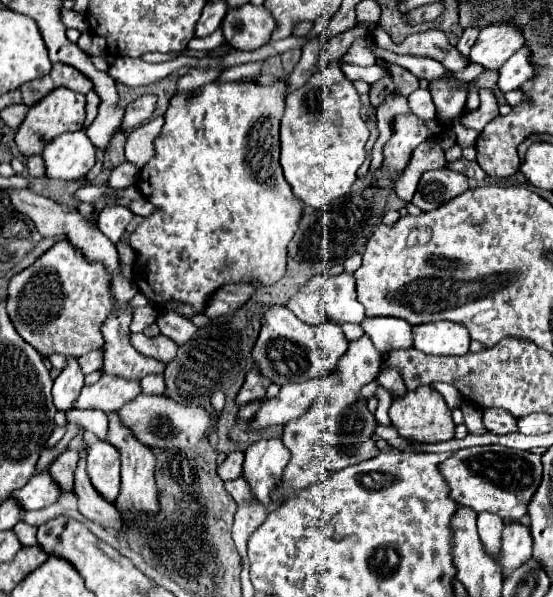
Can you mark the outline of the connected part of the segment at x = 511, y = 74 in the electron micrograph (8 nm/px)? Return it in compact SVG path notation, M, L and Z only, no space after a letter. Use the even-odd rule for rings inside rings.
M523 46L519 52L515 52L507 64L503 64L499 68L499 82L497 86L501 88L501 92L509 92L509 90L517 90L521 88L527 80L533 80L537 76L533 64L529 62L529 50L527 46Z

